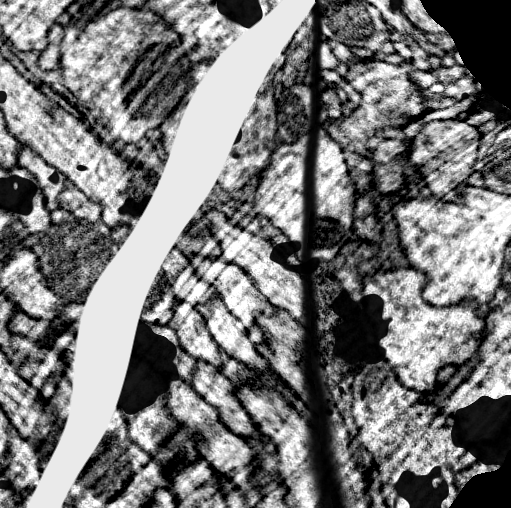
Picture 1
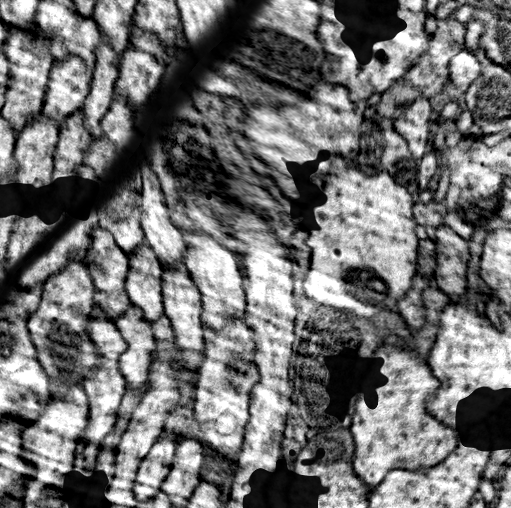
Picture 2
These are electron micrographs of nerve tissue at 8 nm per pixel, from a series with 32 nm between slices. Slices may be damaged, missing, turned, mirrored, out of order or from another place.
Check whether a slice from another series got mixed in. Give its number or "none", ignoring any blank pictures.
none

